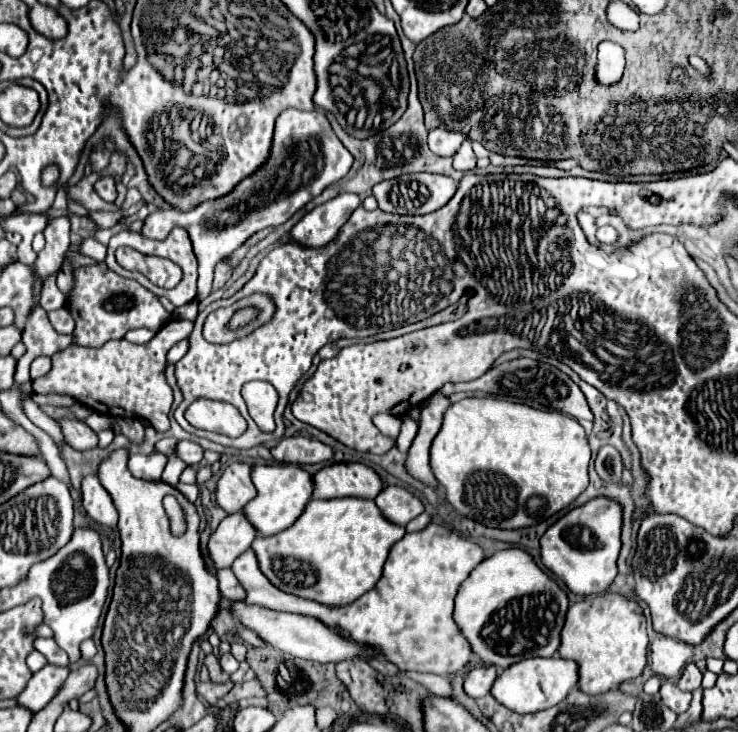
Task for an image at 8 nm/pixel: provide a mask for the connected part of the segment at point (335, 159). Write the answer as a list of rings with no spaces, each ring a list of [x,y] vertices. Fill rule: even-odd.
[[[287,108],[277,116],[273,146],[265,164],[245,180],[241,180],[229,194],[197,204],[195,208],[181,212],[177,208],[157,210],[147,216],[141,232],[149,238],[165,238],[175,226],[183,226],[193,242],[195,256],[199,260],[199,294],[201,300],[211,292],[213,268],[235,252],[251,234],[267,226],[279,226],[289,220],[305,202],[313,200],[321,190],[346,176],[354,158],[339,142],[331,130],[323,110],[309,112]]]

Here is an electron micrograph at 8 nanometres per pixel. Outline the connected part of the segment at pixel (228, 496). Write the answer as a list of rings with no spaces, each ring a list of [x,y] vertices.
[[[235,462],[227,466],[217,482],[217,504],[225,512],[239,512],[253,496],[255,486],[251,482],[251,466],[245,462]]]

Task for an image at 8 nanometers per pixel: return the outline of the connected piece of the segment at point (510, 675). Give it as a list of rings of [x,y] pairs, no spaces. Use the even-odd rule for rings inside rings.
[[[525,658],[503,672],[495,678],[491,686],[491,696],[509,708],[511,712],[517,714],[533,714],[539,710],[547,710],[561,702],[567,692],[577,684],[577,664],[573,660],[563,660],[563,658]]]

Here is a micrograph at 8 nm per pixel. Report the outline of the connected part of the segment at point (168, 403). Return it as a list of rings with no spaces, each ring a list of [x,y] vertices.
[[[173,318],[143,348],[135,348],[135,344],[131,344],[127,340],[109,340],[101,348],[69,346],[69,348],[57,352],[53,356],[53,368],[51,368],[51,372],[47,372],[45,376],[33,380],[33,390],[37,394],[65,394],[65,396],[71,396],[73,400],[89,406],[91,410],[97,404],[103,404],[107,408],[121,408],[117,412],[127,414],[131,418],[149,420],[151,426],[157,432],[167,432],[170,428],[169,414],[173,404],[173,391],[169,384],[165,382],[165,376],[163,376],[163,372],[165,372],[165,354],[167,354],[167,350],[173,344],[177,344],[183,338],[187,338],[191,334],[191,330],[193,330],[193,322],[191,320]]]

